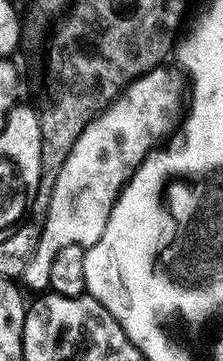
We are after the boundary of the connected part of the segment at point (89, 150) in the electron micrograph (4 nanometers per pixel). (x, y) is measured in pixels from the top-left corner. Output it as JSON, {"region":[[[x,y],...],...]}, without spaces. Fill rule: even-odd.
{"region":[[[161,66],[151,68],[150,71],[144,72],[136,80],[132,81],[100,115],[95,116],[86,126],[86,130],[82,130],[82,134],[78,138],[78,142],[74,142],[74,150],[70,150],[70,154],[66,158],[66,162],[62,166],[62,170],[58,174],[58,178],[54,182],[54,194],[50,194],[50,198],[46,202],[48,213],[42,216],[42,238],[38,238],[38,250],[34,250],[34,258],[30,258],[30,266],[26,266],[22,277],[22,284],[25,289],[40,288],[36,290],[44,290],[48,288],[48,275],[50,274],[50,262],[54,262],[54,254],[58,254],[58,250],[62,250],[62,246],[82,246],[87,250],[94,242],[98,242],[98,238],[102,238],[102,230],[106,230],[106,222],[110,218],[112,208],[116,205],[116,199],[120,197],[120,192],[124,189],[125,184],[131,180],[132,175],[139,168],[141,162],[148,159],[150,153],[157,147],[159,140],[164,140],[172,131],[179,129],[182,124],[182,113],[186,108],[186,80],[180,77],[181,69],[168,68],[169,66]]]}

